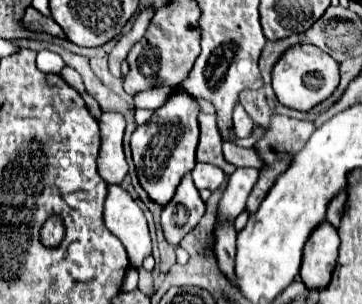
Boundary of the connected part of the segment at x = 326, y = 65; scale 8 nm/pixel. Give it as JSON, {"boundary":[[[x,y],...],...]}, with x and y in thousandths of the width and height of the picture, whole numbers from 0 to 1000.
{"boundary":[[[865,148],[804,155],[754,220],[754,299],[776,345],[820,365],[854,365],[909,326],[936,280],[936,207]]]}

